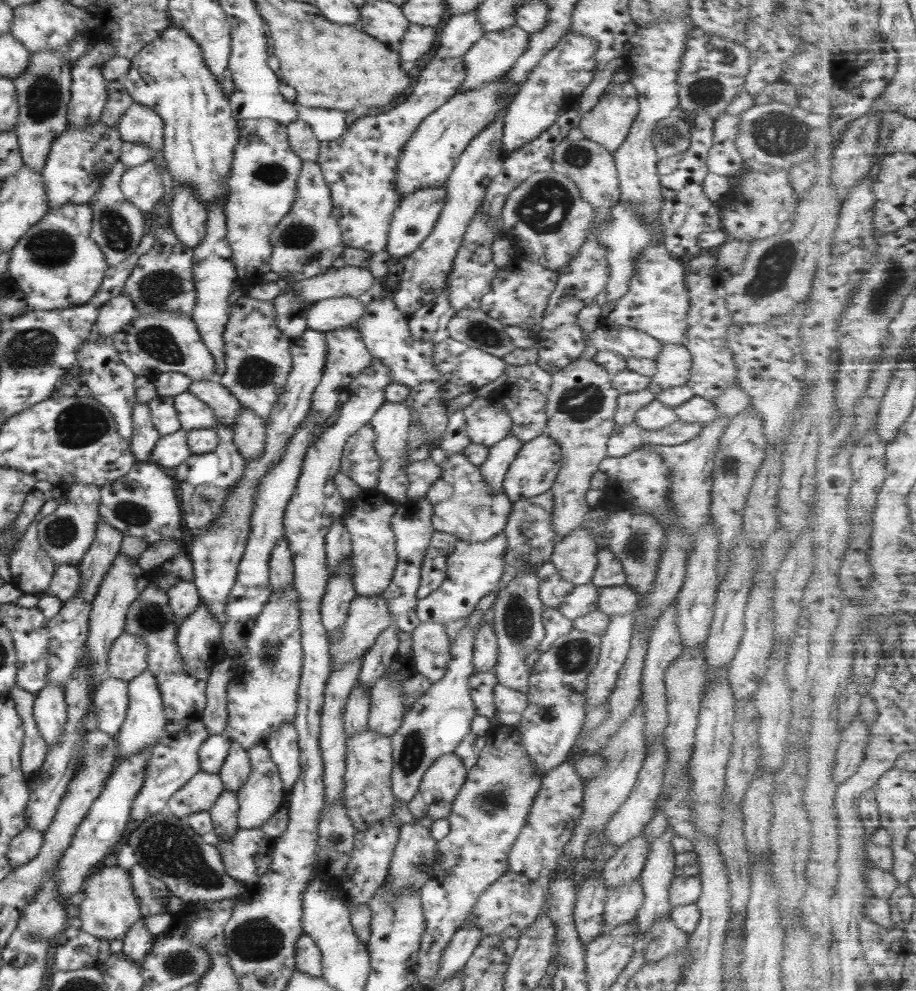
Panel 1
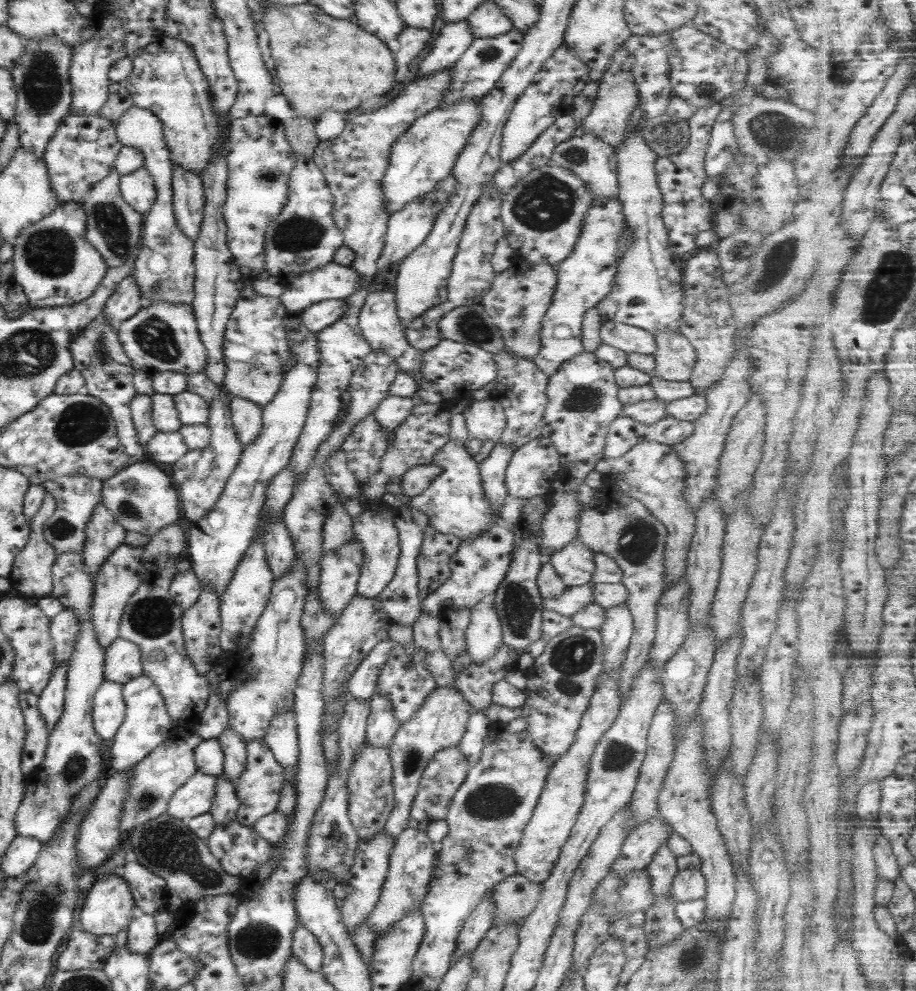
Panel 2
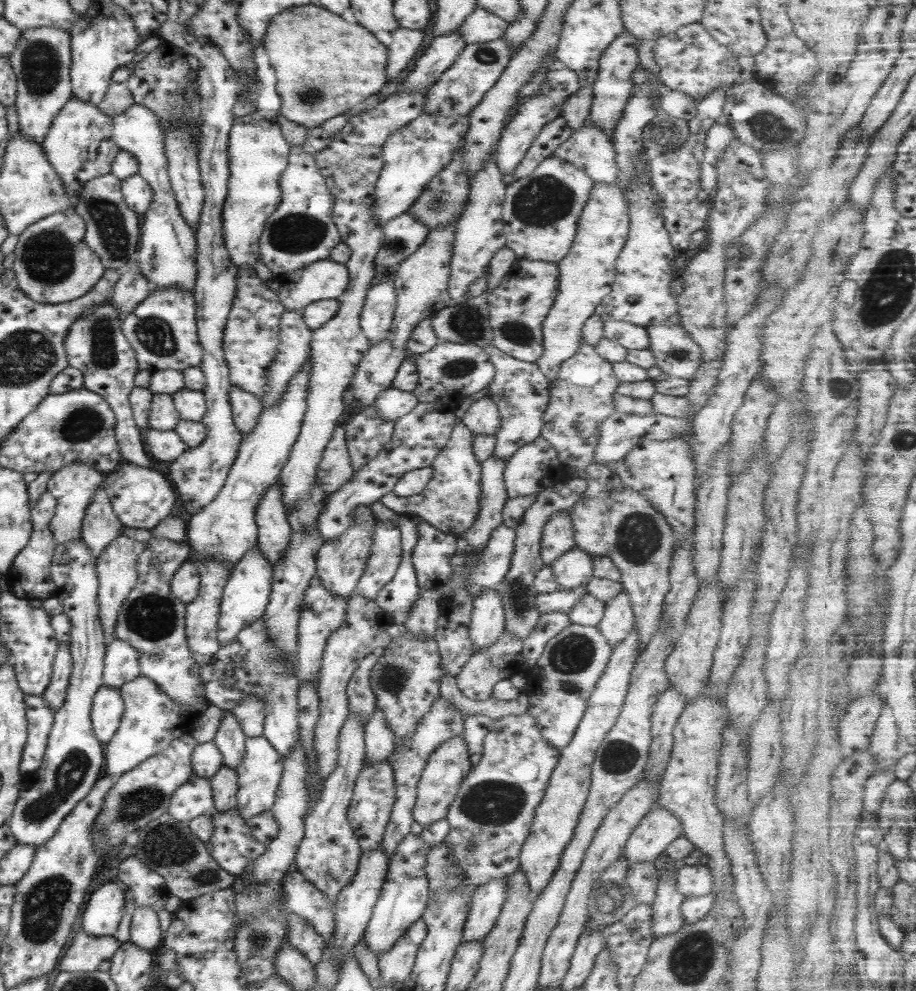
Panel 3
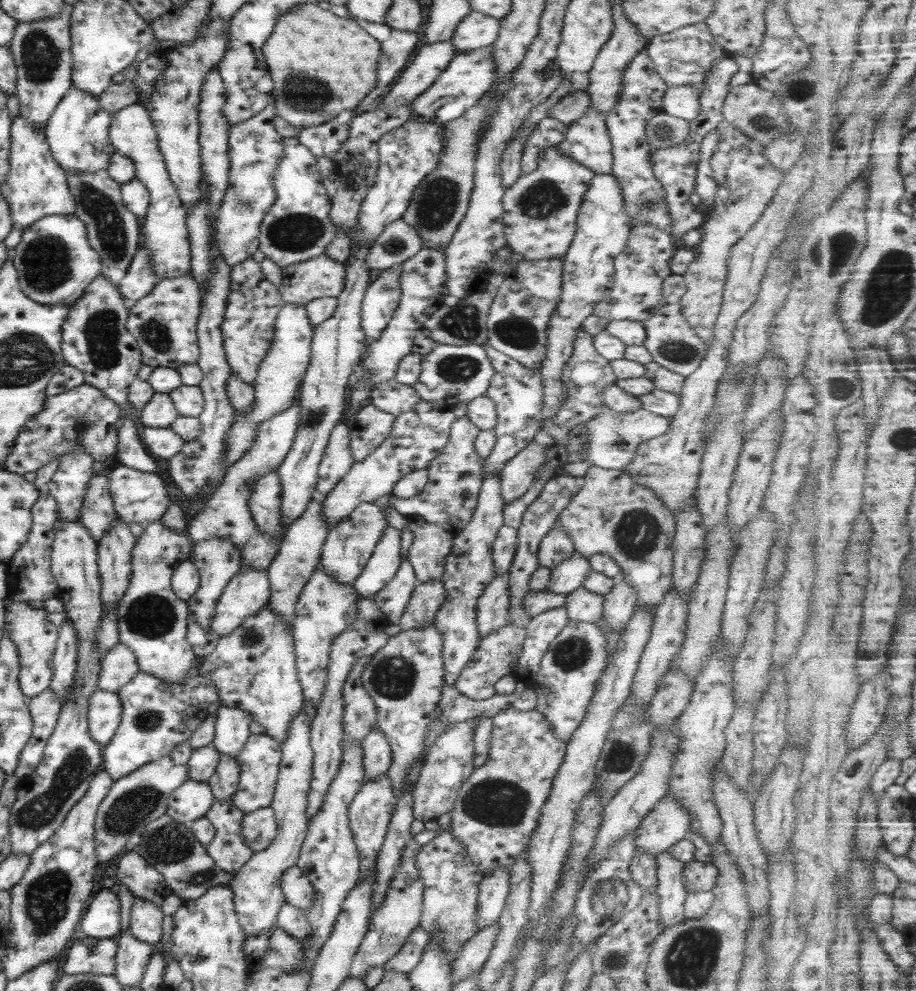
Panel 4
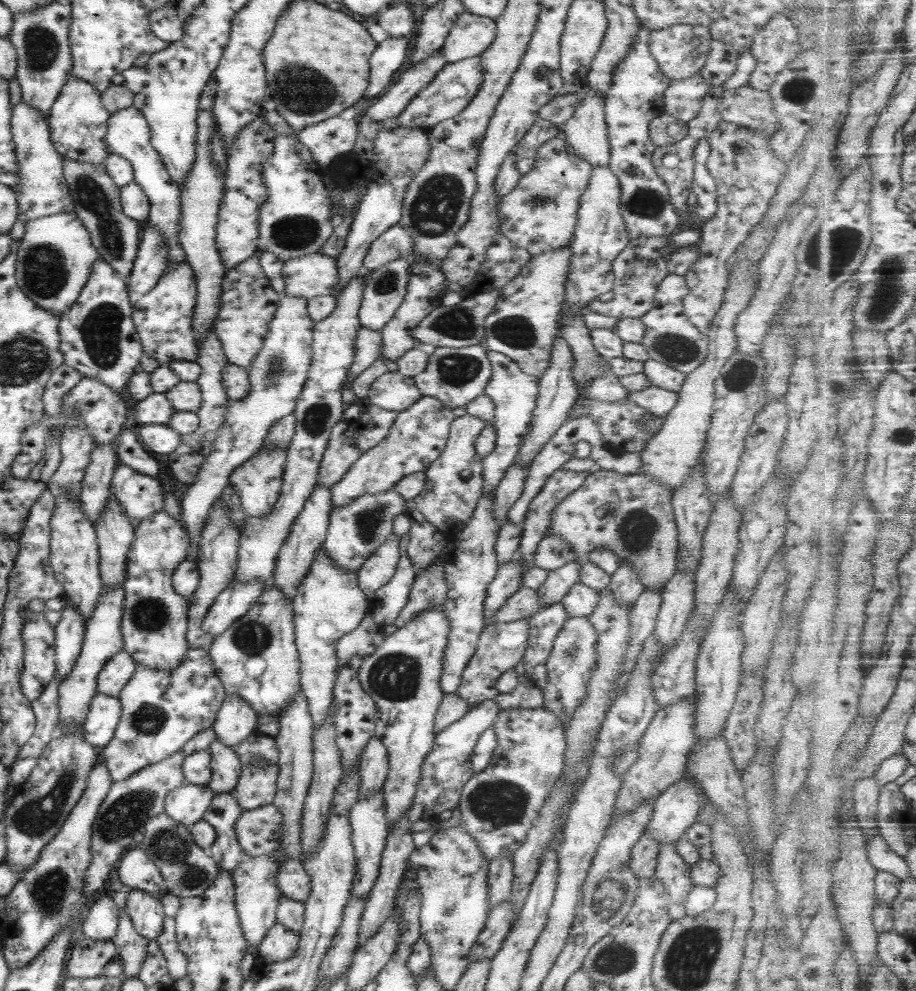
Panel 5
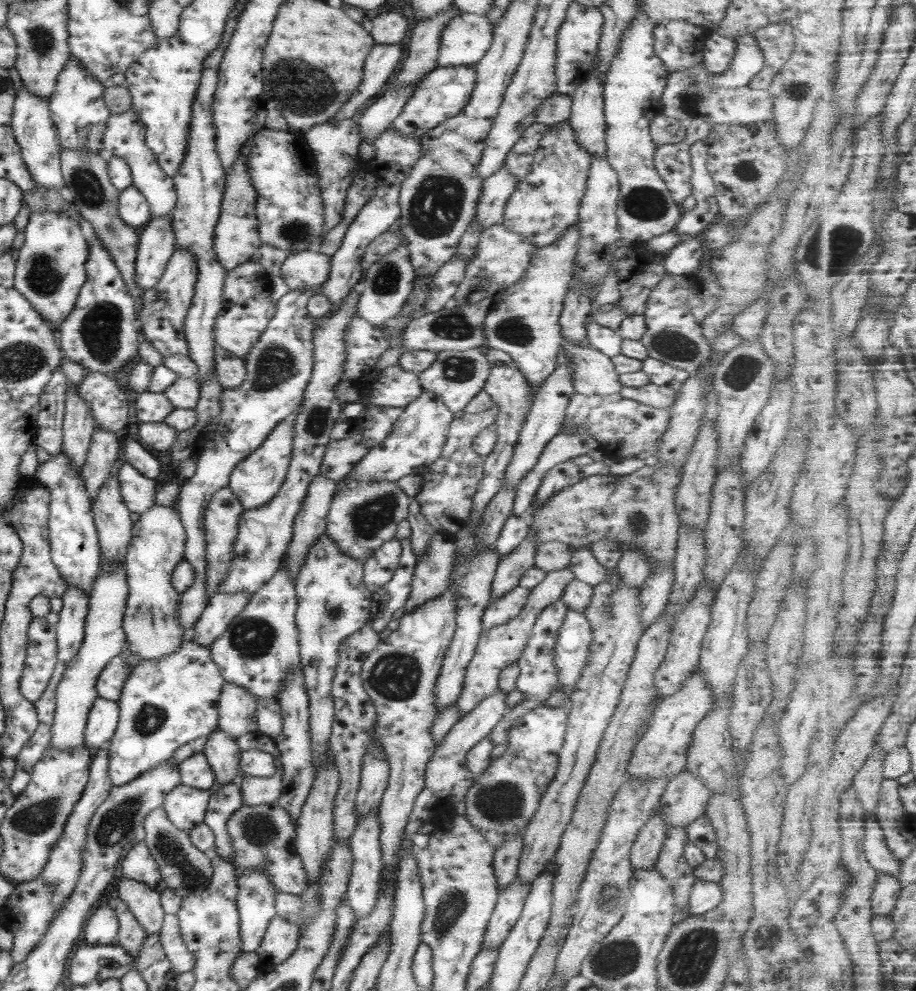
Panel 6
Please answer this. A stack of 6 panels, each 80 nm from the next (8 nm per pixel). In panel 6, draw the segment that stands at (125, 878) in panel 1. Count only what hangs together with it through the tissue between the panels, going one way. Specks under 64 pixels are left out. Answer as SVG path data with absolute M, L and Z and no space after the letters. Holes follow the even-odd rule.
M110 903L97 906L84 923L83 938L87 944L93 946L112 944L118 931L118 922Z

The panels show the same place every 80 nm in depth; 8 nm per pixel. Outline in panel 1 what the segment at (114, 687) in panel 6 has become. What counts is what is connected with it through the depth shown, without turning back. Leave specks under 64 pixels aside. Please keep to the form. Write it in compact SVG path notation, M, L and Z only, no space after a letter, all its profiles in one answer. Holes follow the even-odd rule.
M121 633L110 646L105 676L129 682L146 669L146 654L139 637Z

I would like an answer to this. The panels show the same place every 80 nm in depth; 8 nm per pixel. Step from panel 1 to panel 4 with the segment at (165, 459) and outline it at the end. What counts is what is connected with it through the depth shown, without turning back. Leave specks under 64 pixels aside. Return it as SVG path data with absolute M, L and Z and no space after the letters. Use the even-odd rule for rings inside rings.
M141 428L140 439L146 450L154 457L168 459L175 456L182 449L184 440L170 429Z

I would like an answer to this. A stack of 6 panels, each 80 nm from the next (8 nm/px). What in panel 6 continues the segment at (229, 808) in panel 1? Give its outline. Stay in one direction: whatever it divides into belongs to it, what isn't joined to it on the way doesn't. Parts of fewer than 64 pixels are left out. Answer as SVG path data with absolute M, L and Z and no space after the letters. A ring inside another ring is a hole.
M218 728L208 734L202 752L211 768L215 783L225 785L239 773L240 748L236 739Z

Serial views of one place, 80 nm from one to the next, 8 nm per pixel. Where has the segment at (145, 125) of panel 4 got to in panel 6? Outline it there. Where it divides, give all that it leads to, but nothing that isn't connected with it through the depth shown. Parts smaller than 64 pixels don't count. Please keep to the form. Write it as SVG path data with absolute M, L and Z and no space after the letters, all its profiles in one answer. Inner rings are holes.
M129 108L120 113L110 113L106 120L106 127L101 139L102 153L106 156L116 156L130 168L133 186L144 196L148 204L150 218L170 216L176 203L172 177L165 176L157 166L156 158L144 143L145 127L138 116Z

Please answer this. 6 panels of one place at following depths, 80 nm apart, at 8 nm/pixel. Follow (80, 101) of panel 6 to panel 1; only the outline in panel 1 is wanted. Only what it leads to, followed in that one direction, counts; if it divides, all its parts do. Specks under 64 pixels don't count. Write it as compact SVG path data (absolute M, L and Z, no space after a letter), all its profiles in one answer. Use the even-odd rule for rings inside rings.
M95 121L87 128L66 126L51 143L40 177L43 181L48 207L57 208L64 204L83 204L97 192L101 179L118 160L122 140L115 127Z

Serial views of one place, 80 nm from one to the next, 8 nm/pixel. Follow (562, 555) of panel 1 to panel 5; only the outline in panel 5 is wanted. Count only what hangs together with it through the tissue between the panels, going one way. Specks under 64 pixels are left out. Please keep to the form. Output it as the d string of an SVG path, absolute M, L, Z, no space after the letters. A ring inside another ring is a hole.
M575 561L549 571L543 584L535 590L540 598L540 603L546 607L551 603L560 602L560 598L567 594L569 588L578 581L578 578L579 568Z

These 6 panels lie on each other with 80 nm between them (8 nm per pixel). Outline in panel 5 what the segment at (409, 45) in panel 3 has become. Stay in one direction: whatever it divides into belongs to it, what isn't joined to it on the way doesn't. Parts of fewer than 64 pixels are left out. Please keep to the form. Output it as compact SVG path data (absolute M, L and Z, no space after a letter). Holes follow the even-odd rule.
M388 36L383 41L377 43L371 58L369 58L367 89L365 89L359 101L379 94L389 84L389 81L393 80L395 72L401 68L401 64L407 59L409 40L410 36L401 38Z

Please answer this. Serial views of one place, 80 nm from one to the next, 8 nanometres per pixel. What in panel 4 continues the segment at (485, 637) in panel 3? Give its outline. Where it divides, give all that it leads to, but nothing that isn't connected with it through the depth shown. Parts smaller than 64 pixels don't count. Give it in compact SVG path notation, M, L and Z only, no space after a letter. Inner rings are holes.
M504 574L495 575L477 597L475 622L480 638L507 623L508 590Z

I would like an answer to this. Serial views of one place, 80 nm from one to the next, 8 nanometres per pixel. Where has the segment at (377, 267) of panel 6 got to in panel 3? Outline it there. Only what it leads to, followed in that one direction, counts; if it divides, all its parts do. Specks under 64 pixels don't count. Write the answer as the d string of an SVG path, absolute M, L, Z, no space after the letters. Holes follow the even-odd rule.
M383 279L367 290L359 316L359 327L369 345L385 341L394 316L396 298L391 279Z

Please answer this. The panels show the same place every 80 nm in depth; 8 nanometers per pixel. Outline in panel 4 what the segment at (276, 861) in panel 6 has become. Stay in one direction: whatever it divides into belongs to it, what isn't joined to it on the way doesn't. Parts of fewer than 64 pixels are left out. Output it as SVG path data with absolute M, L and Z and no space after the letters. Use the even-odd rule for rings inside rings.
M269 806L244 813L241 825L239 825L243 844L253 852L259 852L271 844L271 840L276 836L276 831L273 810ZM293 865L281 875L280 889L284 903L307 912L313 903L313 889L301 871Z

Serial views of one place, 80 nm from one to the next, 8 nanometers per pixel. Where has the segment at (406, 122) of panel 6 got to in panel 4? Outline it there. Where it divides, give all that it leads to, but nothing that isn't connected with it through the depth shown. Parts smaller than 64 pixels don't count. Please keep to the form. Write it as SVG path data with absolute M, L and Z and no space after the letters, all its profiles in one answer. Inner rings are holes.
M493 45L457 53L439 73L429 88L418 94L410 103L410 121L443 123L459 118L466 110L479 102L493 83L496 60Z

